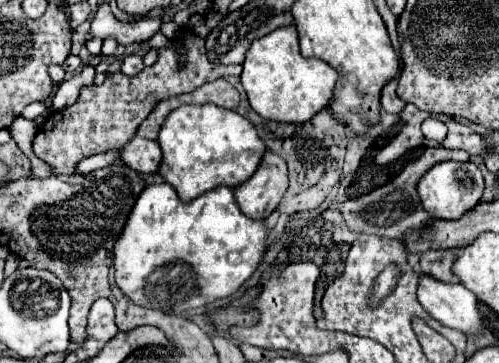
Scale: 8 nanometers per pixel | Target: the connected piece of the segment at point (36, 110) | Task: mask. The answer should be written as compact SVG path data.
M35 102L35 104L29 104L29 108L25 108L25 112L23 112L21 116L33 120L33 118L37 118L37 116L43 116L45 112L49 112L49 108L47 108L43 102Z

